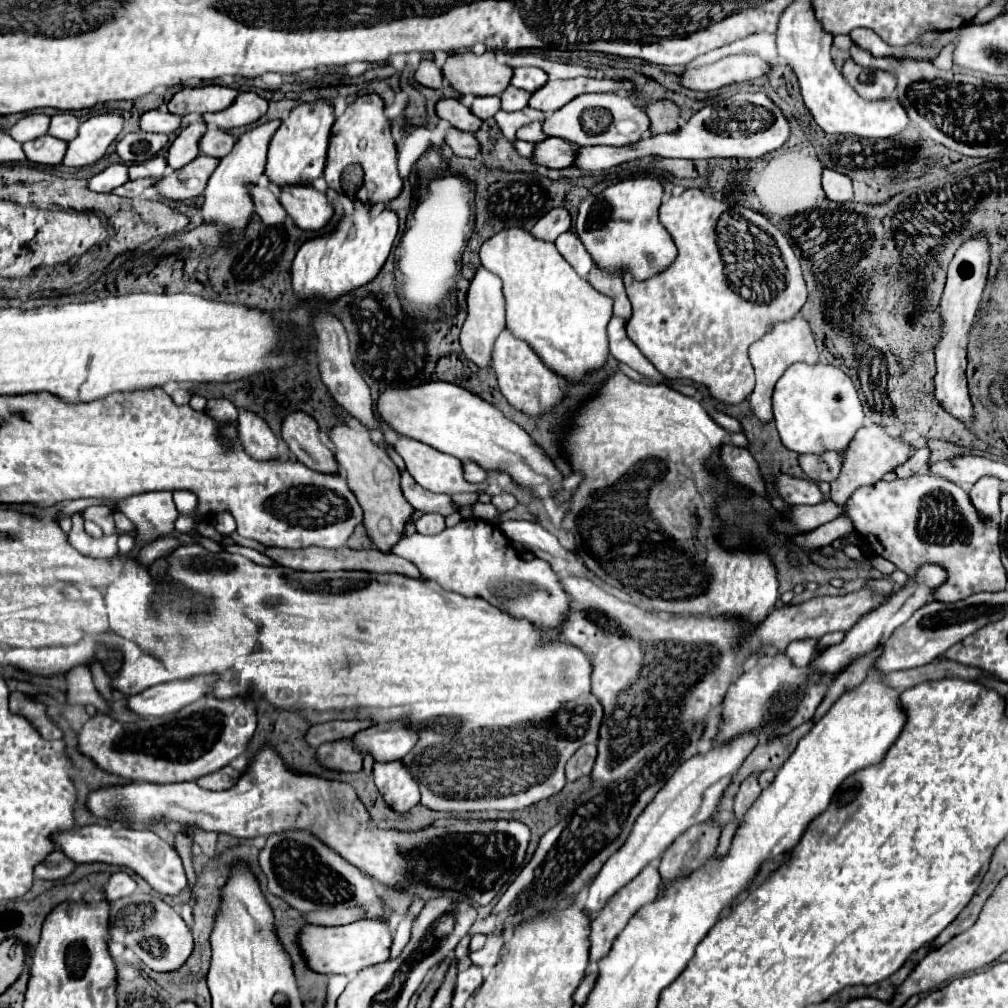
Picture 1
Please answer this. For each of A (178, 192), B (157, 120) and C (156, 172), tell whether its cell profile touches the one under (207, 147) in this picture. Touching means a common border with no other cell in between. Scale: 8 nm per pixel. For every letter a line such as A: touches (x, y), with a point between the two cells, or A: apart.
A: touches (210, 156)
B: apart
C: apart

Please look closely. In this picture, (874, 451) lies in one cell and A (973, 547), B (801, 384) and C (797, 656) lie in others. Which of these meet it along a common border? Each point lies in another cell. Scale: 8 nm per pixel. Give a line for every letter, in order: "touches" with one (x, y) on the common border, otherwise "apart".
A: touches (860, 488)
B: touches (853, 438)
C: apart

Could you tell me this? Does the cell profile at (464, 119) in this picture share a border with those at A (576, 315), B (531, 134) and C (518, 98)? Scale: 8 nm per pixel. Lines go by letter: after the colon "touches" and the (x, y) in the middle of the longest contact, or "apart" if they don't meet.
A: apart
B: apart
C: apart

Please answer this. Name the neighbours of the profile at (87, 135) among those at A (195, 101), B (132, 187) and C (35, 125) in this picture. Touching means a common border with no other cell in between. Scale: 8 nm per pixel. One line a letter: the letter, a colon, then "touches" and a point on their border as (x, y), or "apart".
A: apart
B: apart
C: apart

